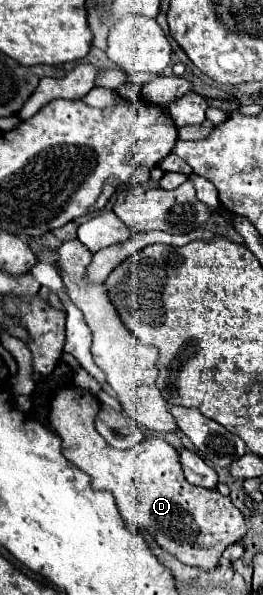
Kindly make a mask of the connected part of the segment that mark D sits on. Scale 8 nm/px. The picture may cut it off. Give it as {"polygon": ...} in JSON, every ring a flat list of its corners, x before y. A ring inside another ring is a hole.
{"polygon":[[78,385,62,387,56,393,56,397,50,405,50,425,62,439,62,455,72,465,76,465,78,469,82,469,84,473,88,473,92,477,94,489,110,491,116,499,120,515,128,523,146,529,162,549,166,549,168,553,172,553,186,565,200,567,206,571,214,569,218,565,222,551,230,543,236,543,238,539,242,539,246,535,244,515,232,505,230,497,220,495,216,489,204,489,204,487,196,487,196,485,188,483,180,469,180,463,178,463,178,451,172,445,168,445,164,439,148,437,128,451,126,449,118,451,118,449,110,447,102,439,102,435,94,429,94,419,98,415,98,409,100,409,100,399,94,393,90,393,88,389,82,389]]}

